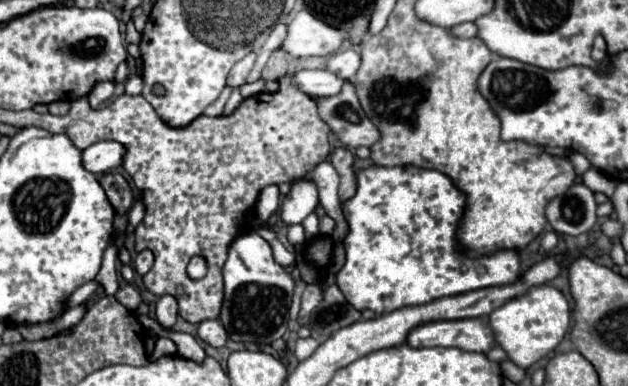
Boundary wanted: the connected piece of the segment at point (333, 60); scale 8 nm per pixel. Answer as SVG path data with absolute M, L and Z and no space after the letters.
M347 49L347 51L337 51L327 57L327 69L335 73L339 79L351 79L361 65L361 57L357 51Z

